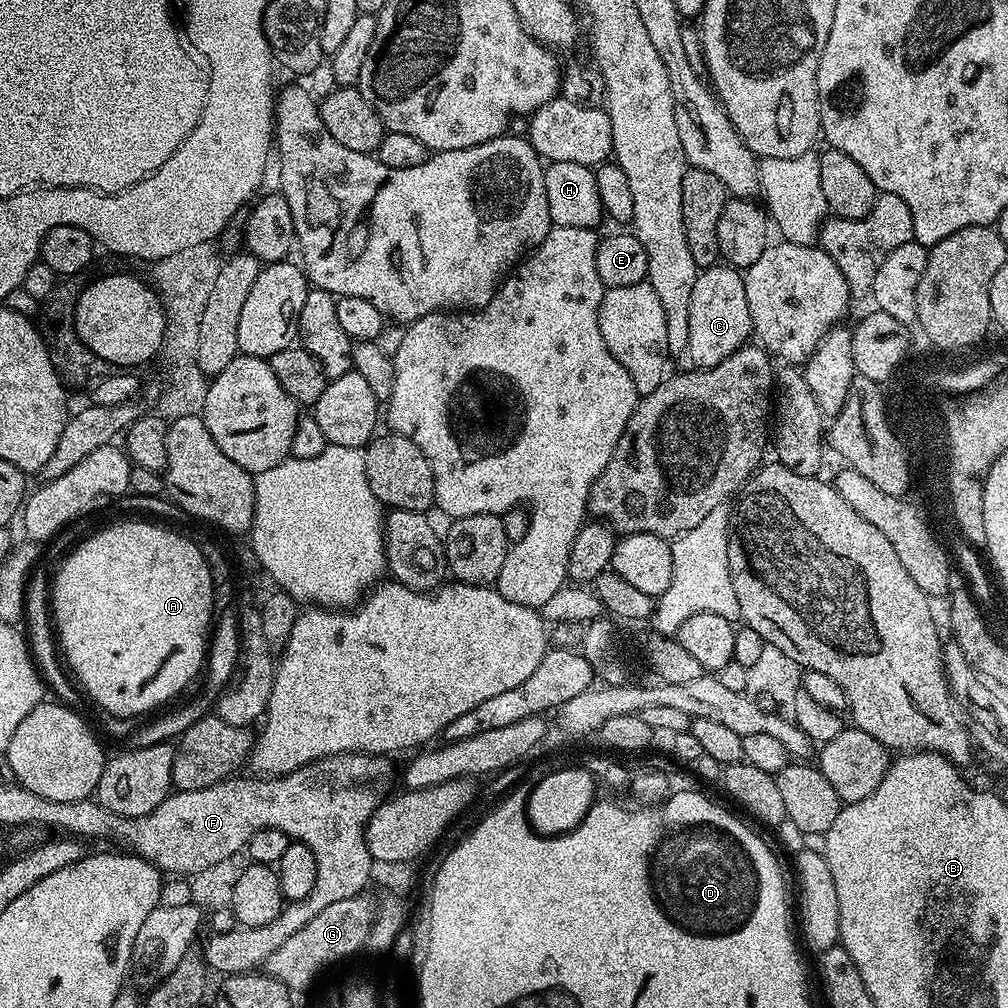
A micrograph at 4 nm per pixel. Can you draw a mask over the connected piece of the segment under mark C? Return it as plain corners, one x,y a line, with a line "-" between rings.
731,266
720,267
697,271
694,290
690,290
690,342
686,359
696,370
718,366
718,362
745,347
753,335
743,275

